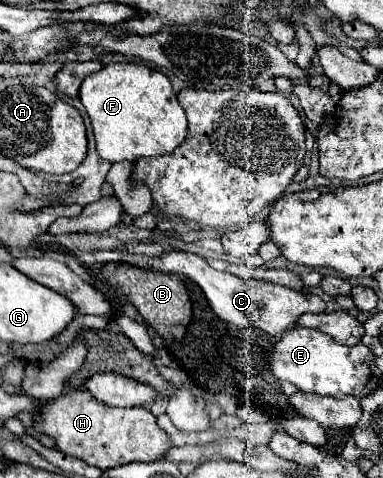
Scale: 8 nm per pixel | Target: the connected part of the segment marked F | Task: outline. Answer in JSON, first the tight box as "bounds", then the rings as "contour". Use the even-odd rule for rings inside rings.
{"bounds":[79,64,187,162],"contour":[[[107,64],[99,72],[89,74],[79,90],[81,104],[85,106],[97,140],[97,154],[107,162],[135,162],[143,156],[163,156],[173,152],[187,136],[187,118],[179,106],[169,78],[163,72],[151,70],[145,64]]]}

